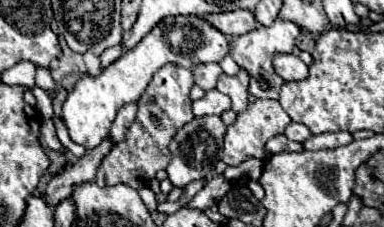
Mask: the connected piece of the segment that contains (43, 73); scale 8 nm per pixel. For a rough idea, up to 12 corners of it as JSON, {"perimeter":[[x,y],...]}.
{"perimeter":[[37,67],[35,85],[49,91],[55,87],[49,69]]}

